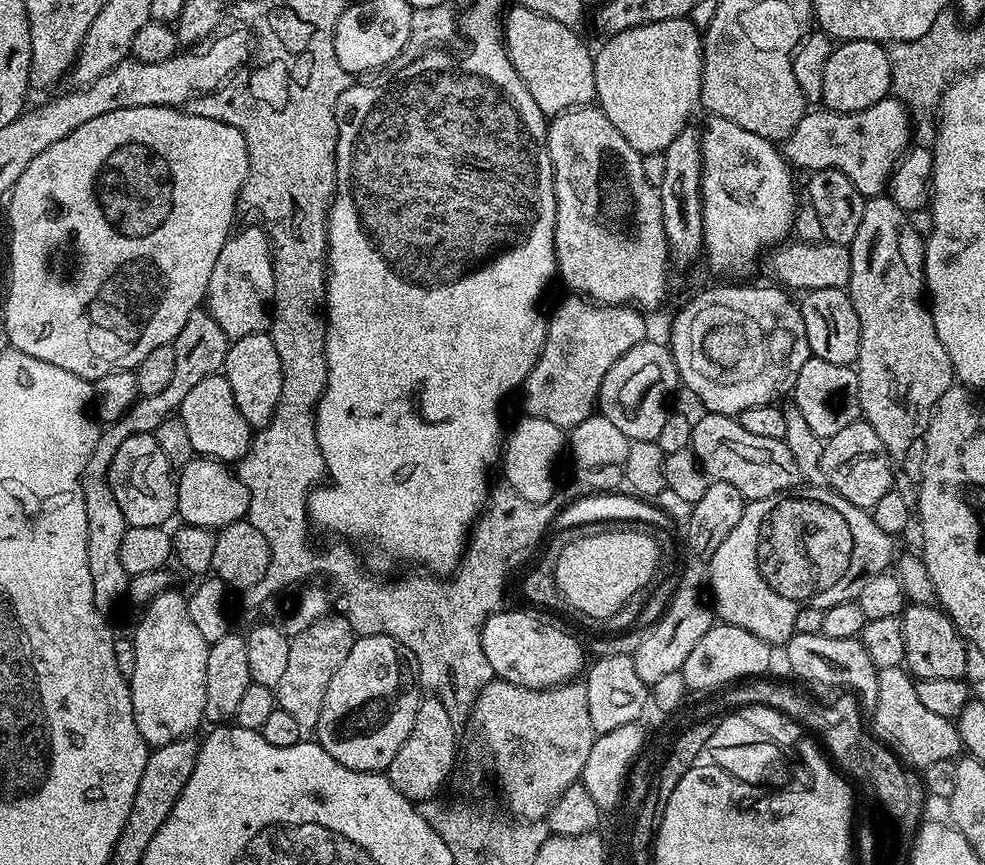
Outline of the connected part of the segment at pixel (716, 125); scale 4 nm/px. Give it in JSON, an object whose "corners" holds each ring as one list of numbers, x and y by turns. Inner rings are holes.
{"corners":[[709,115,708,125,702,128,702,171,700,174,700,195,704,201,704,241,702,243,703,255,708,255,708,264,716,272,728,276,724,278,740,278,743,272,748,272,756,264,760,252,767,253,773,246,779,246,789,239,792,223,794,222,798,201,796,201,796,184,792,181,794,175,783,151,773,141,762,138,758,134,750,134,750,130,742,130,734,122,730,122,721,116]]}

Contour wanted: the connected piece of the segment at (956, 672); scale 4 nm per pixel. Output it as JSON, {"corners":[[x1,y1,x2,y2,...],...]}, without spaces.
{"corners":[[909,603,900,616,900,625,904,643,904,664,916,680,959,680,963,677,969,645,943,608,931,604]]}

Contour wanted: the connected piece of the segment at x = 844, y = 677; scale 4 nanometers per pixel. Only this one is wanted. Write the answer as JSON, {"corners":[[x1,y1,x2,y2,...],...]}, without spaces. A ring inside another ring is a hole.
{"corners":[[796,632,788,640,786,651,788,651,788,664,792,667,794,675,801,676,802,679,809,680,812,684,821,684,824,688,840,688,836,690,847,690,849,693,855,694,861,709,871,710,876,704,878,669,874,666,874,662,870,662,870,654,866,654,866,646,862,646,859,638,854,640,850,638,826,638,821,632,814,634]]}

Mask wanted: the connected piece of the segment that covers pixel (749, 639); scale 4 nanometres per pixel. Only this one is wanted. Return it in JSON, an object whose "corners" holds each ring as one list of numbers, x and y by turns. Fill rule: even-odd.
{"corners":[[716,622,710,630,706,630,706,634,702,634,702,639,694,645,694,650,690,650,679,671,686,686,693,693,708,692,711,688,720,690,745,678,763,677,767,673,764,671,772,664,772,652,773,645,750,634,750,630,742,630,742,626]]}

